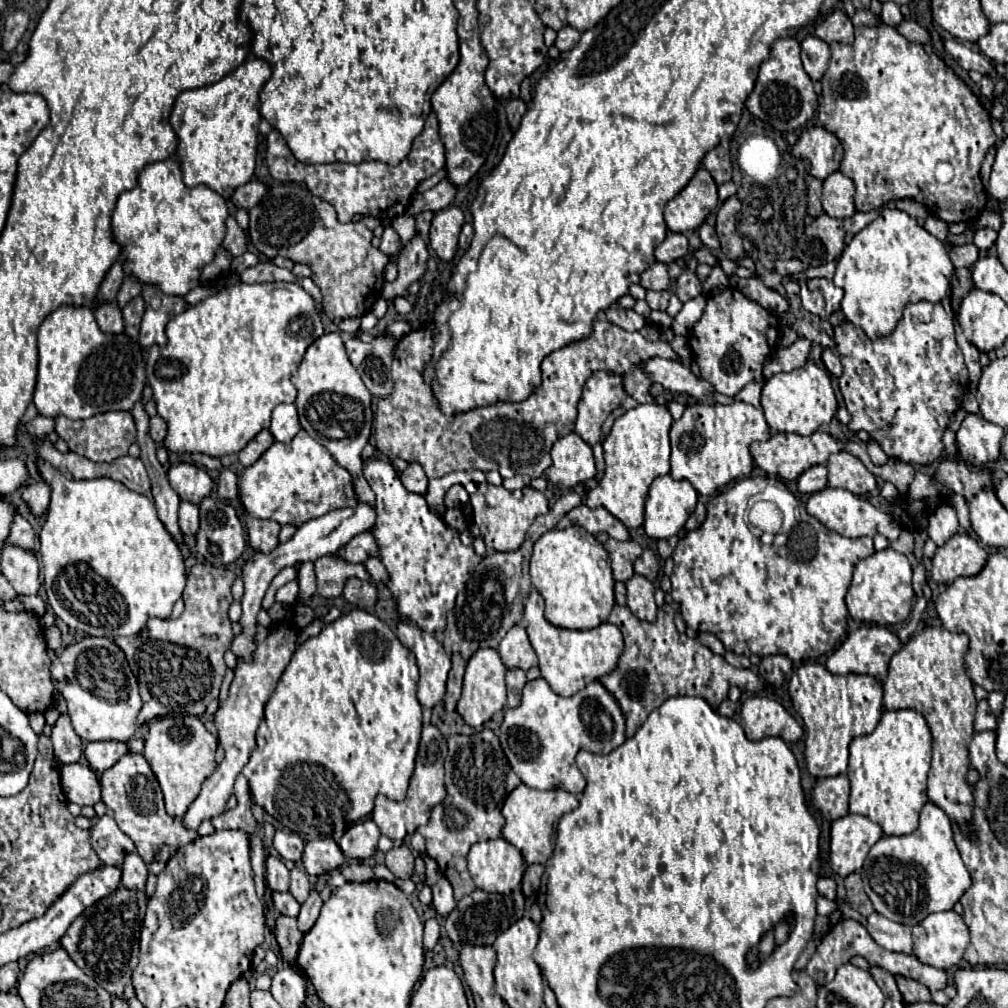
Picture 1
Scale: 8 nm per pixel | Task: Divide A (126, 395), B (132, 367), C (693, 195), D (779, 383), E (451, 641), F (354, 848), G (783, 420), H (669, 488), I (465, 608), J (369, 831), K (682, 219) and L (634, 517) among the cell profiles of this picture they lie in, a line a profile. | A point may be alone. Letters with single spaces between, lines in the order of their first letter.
A B
C K
D G
E I
F J
H
L

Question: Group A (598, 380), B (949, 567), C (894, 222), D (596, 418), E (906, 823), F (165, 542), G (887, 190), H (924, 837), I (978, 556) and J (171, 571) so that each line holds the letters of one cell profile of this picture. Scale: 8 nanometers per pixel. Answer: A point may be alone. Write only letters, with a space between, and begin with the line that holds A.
A D
B I
C
E
F J
G
H

